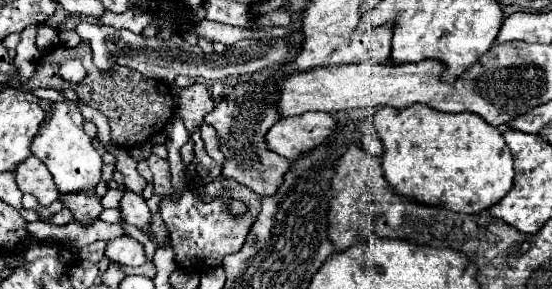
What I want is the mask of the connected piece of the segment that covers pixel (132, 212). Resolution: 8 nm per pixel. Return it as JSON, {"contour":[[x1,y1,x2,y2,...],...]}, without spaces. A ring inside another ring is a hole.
{"contour":[[127,189,123,193,123,199,121,199,121,215,123,215,125,223,139,227,143,233,151,233,149,207,147,207,147,201,141,195]]}

